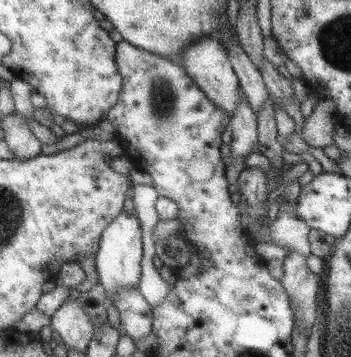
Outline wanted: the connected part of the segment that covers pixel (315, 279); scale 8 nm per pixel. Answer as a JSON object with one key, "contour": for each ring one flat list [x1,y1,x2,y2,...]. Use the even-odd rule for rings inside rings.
{"contour":[[290,252,283,259,284,262,284,279,282,285,286,293,291,299,292,313,294,313,294,323,300,323,306,329,306,337,308,338,314,329,316,323,316,304,317,293,322,285,322,275,313,273,308,264,306,264,306,256,300,253]]}

